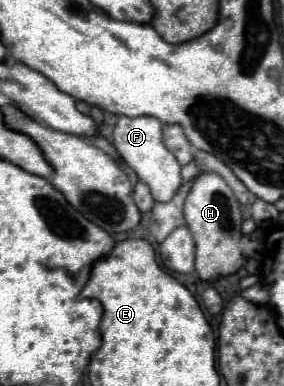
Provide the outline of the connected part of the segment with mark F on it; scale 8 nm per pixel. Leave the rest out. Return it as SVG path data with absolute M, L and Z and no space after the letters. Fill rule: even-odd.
M118 117L114 125L112 143L122 159L132 167L142 183L146 183L156 201L170 201L176 189L182 185L180 163L162 143L162 123L156 117Z

